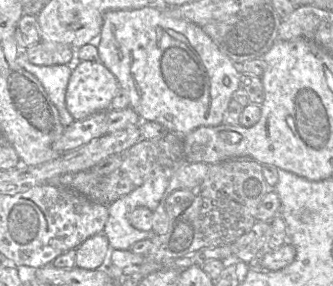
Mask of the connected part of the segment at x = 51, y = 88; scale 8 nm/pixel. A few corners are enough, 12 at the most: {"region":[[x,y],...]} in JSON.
{"region":[[22,49],[18,64],[40,81],[62,124],[75,120],[66,90],[73,64],[35,65]]}

